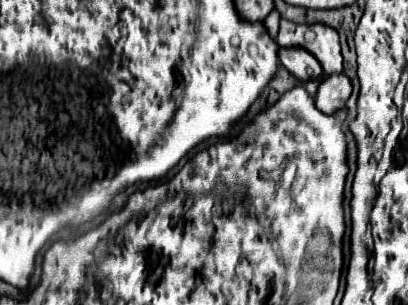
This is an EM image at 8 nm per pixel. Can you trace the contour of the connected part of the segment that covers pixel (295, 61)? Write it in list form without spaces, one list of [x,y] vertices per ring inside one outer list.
[[[281,47],[279,61],[291,75],[295,75],[301,81],[319,79],[323,73],[319,61],[303,47]]]

